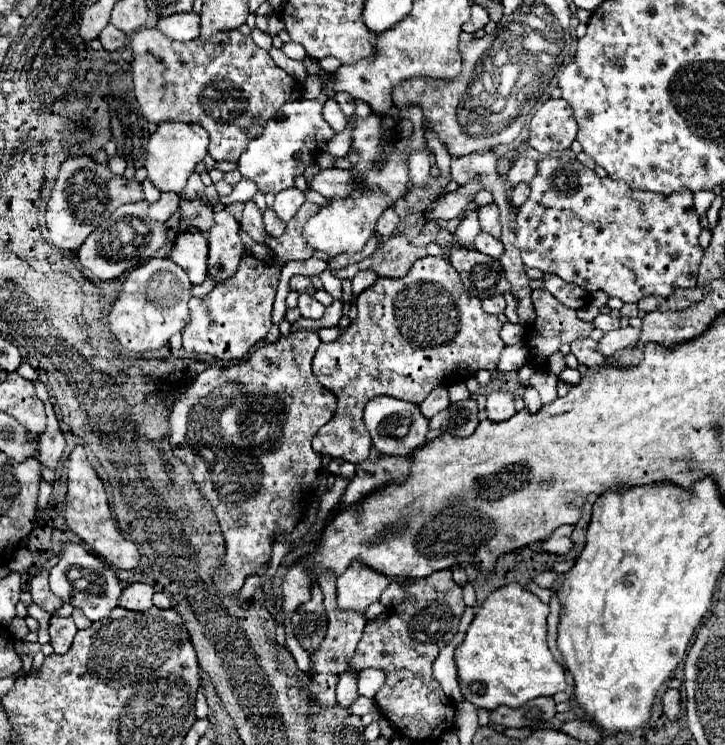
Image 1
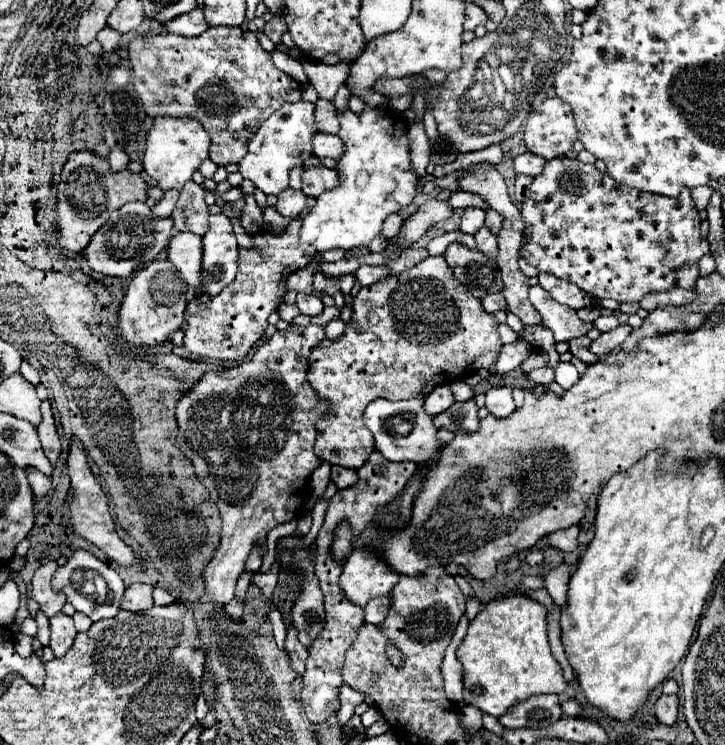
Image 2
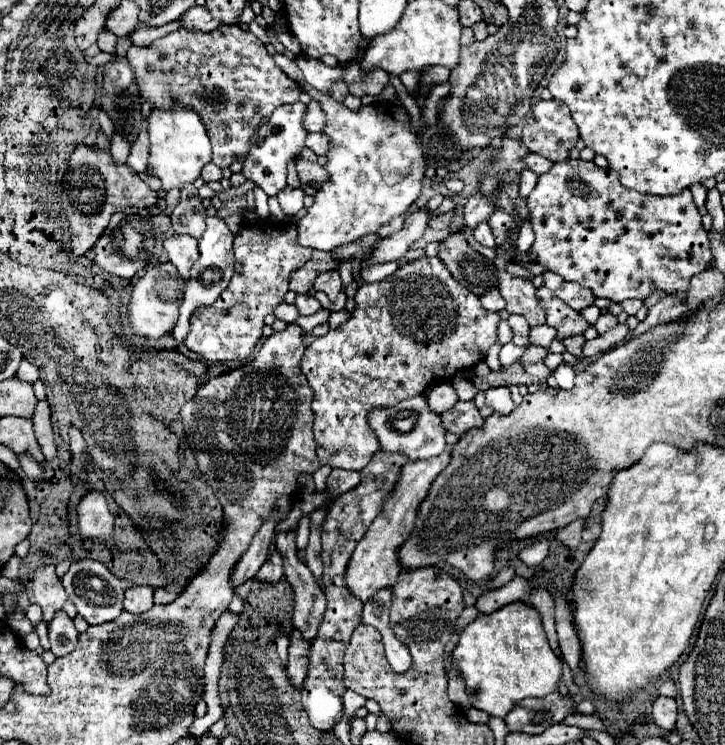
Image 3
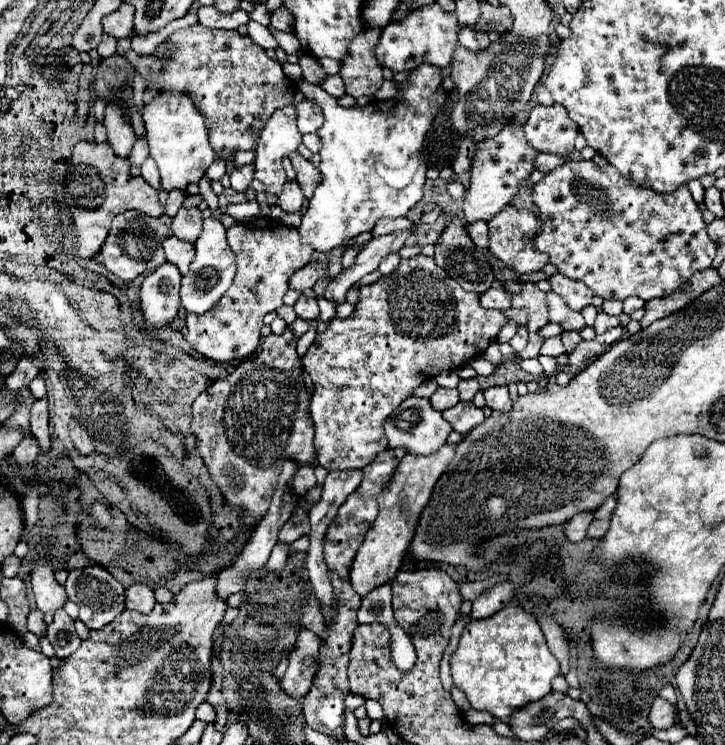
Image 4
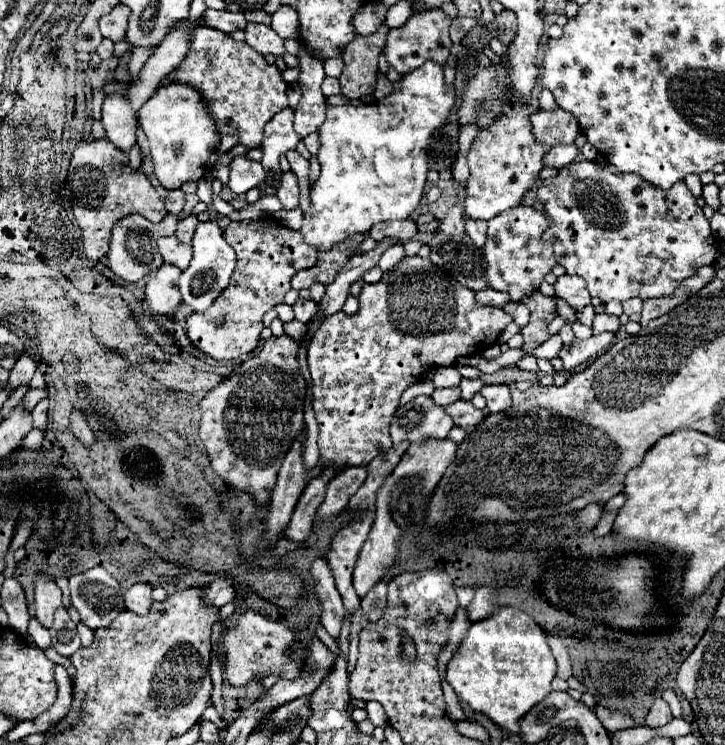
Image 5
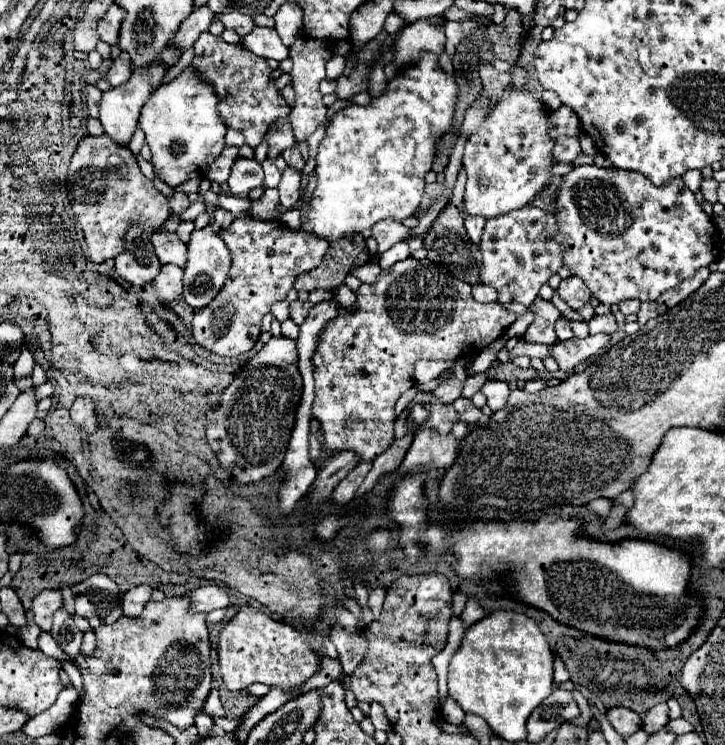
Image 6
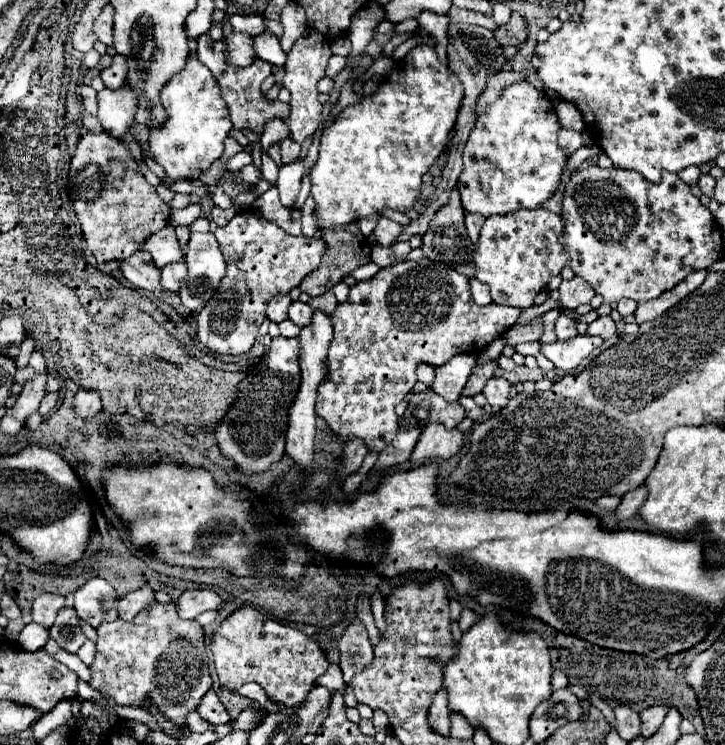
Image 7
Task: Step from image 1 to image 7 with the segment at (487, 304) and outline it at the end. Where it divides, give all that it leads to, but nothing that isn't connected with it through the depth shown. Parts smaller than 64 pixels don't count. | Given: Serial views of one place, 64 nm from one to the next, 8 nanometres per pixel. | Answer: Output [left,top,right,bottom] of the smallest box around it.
[470,278,492,306]

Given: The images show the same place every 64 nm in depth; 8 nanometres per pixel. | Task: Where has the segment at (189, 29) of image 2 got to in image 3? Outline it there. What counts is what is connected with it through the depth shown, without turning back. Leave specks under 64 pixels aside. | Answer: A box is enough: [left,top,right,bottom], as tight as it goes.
[182,6,222,32]

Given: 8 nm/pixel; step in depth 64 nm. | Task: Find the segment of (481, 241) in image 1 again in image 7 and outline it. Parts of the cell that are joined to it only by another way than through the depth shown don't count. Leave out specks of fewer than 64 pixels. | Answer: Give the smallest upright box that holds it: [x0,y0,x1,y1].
[466,212,484,244]

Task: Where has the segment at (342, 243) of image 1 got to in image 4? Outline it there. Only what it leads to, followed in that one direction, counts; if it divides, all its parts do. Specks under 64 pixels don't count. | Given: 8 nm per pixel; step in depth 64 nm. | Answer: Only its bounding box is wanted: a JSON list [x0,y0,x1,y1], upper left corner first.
[298,66,448,252]

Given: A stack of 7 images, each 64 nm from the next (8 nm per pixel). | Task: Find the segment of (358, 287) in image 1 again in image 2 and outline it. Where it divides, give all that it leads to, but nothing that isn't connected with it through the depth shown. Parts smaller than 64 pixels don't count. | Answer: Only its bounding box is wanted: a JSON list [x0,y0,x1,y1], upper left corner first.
[354,266,390,286]

